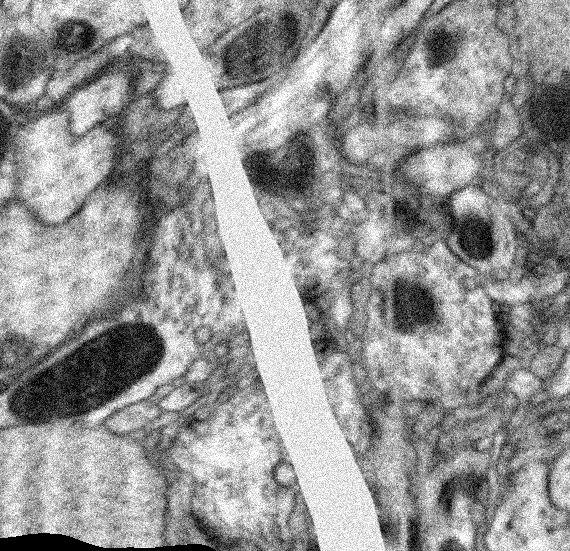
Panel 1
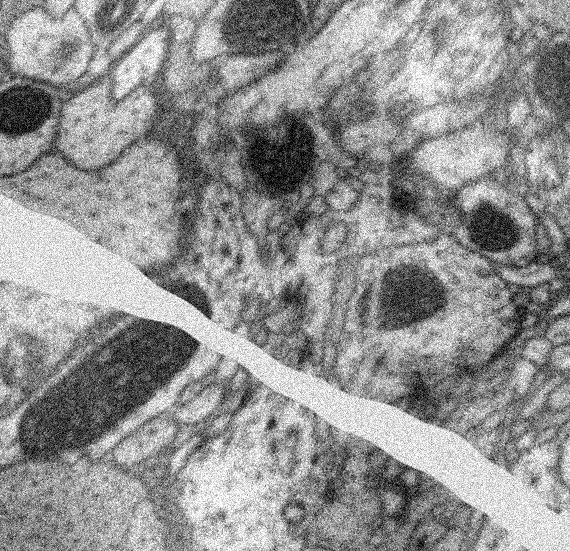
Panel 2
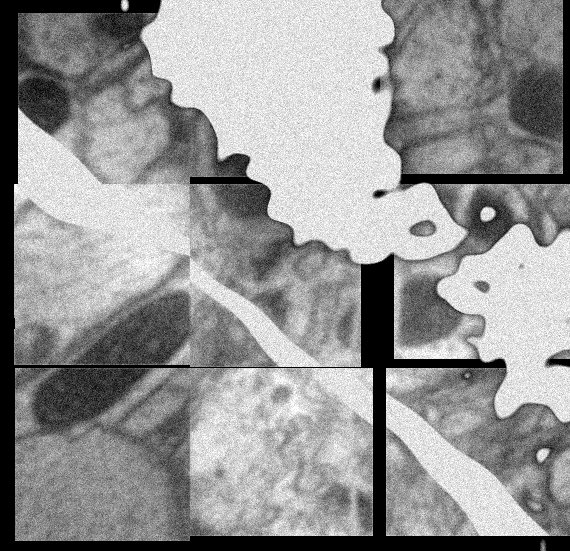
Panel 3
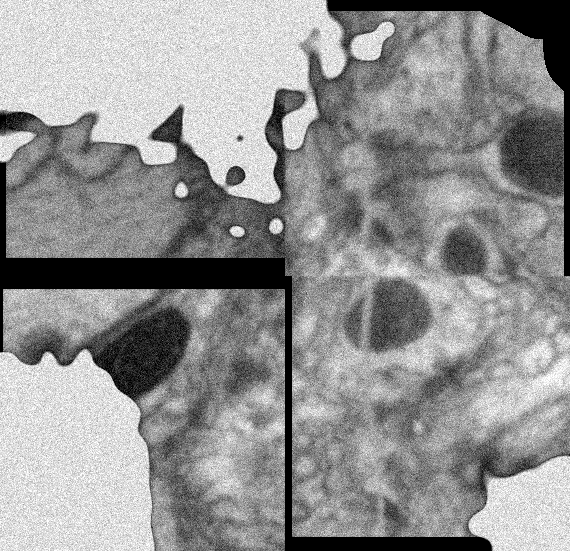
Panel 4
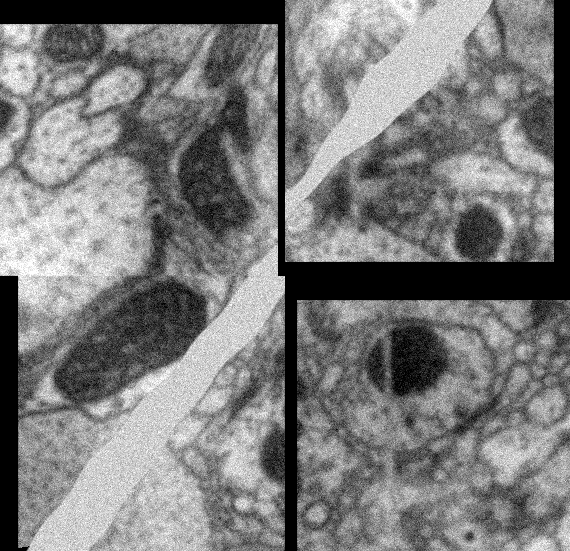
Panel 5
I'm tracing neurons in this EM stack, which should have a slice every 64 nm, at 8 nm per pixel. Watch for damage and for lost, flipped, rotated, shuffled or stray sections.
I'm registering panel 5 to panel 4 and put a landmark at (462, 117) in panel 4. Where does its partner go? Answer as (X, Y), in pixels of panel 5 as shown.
(470, 96)

